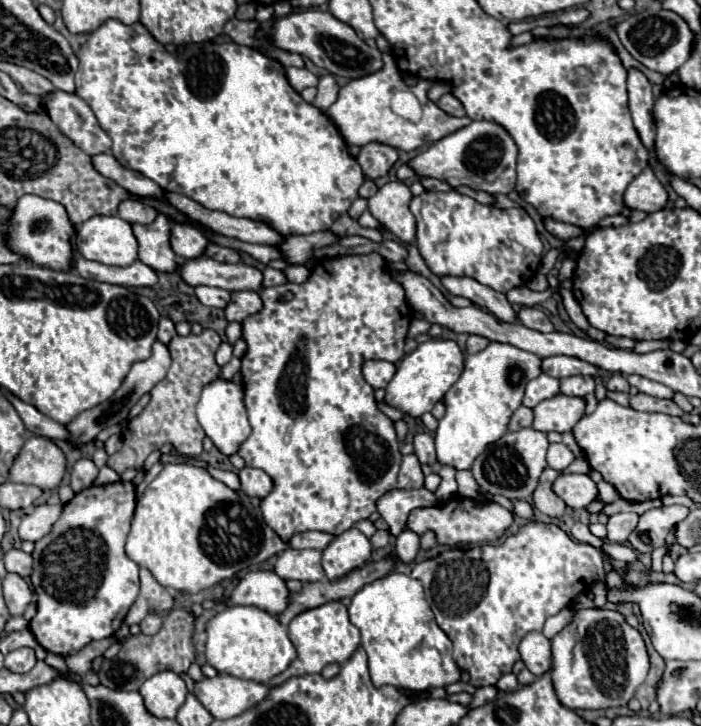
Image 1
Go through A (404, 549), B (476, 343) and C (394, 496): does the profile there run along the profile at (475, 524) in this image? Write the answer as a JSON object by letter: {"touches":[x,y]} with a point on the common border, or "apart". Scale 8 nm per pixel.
{"A":{"touches":[413,531]},"B":"apart","C":{"touches":[415,509]}}

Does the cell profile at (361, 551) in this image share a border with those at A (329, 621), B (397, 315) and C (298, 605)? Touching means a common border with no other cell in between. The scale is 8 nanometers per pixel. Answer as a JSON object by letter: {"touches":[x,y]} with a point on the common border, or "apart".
{"A":"apart","B":{"touches":[344,531]},"C":{"touches":[347,573]}}

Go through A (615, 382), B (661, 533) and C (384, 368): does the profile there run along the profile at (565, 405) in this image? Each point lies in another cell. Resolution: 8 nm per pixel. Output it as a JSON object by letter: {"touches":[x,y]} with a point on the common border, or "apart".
{"A":"apart","B":"apart","C":"apart"}

